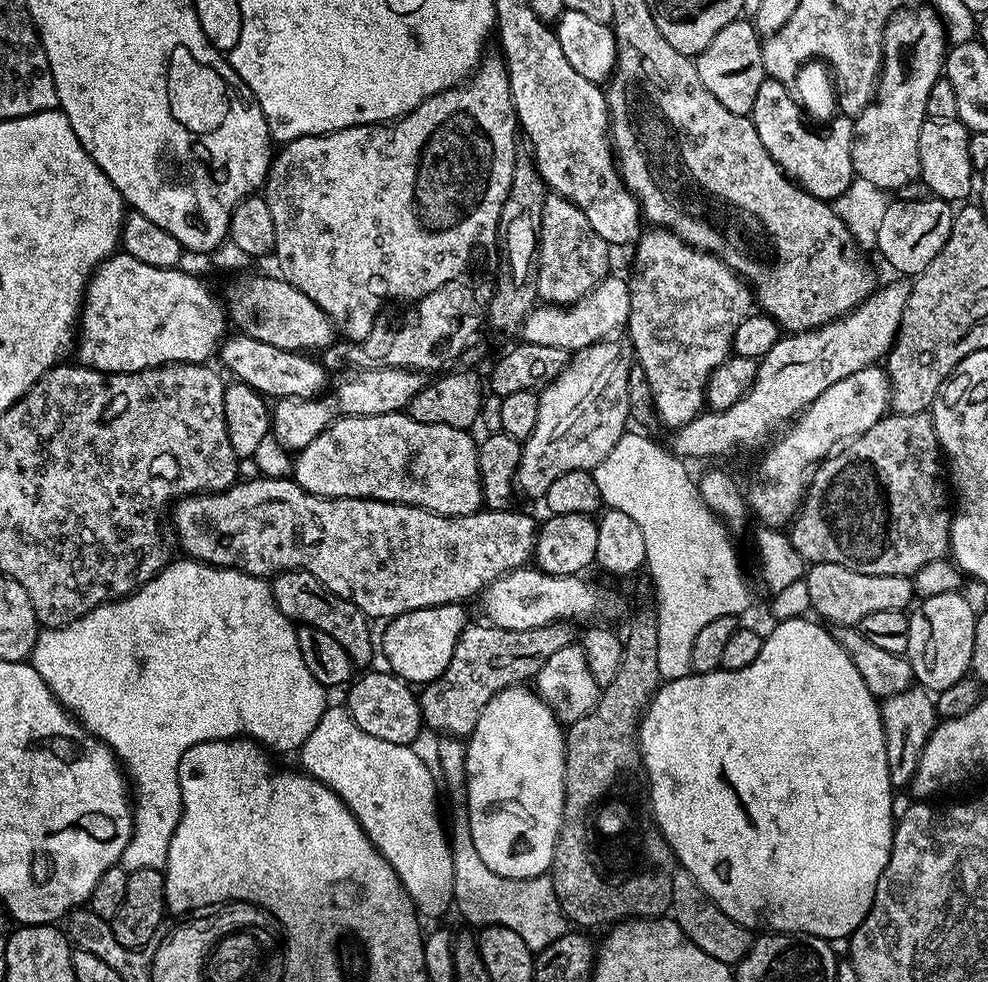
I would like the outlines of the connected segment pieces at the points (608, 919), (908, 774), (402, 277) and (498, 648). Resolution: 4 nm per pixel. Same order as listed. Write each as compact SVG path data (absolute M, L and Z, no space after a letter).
M651 603L648 604L642 605L628 624L628 636L623 637L622 662L618 662L614 682L603 685L600 699L590 714L582 714L578 722L567 725L564 738L564 812L560 815L560 833L550 875L554 894L558 894L565 917L584 930L592 930L588 928L596 928L599 924L611 926L633 918L660 918L672 907L672 887L678 861L652 817L638 735L640 717L662 683L658 674L656 610Z
M913 686L902 690L902 694L883 697L879 701L882 730L886 742L886 766L890 770L893 789L907 789L912 783L922 750L938 723L936 701L927 688Z
M500 54L485 55L480 63L476 66L476 71L471 76L467 77L463 82L456 85L454 88L447 88L445 92L439 92L433 96L428 96L414 110L410 110L401 116L399 120L391 124L385 122L383 124L359 124L358 126L350 126L343 128L337 132L327 132L324 136L303 136L297 140L289 140L283 145L284 148L275 153L272 158L272 165L268 167L268 176L264 179L262 185L262 195L266 206L270 206L270 218L274 221L274 246L276 247L274 259L280 269L279 275L286 282L290 282L290 286L294 286L298 290L302 290L302 294L306 294L306 298L310 298L310 302L314 302L320 307L335 322L334 327L341 337L345 336L348 340L364 340L372 332L372 323L376 320L376 315L380 312L380 307L387 300L412 300L411 302L419 302L423 296L430 294L434 290L438 290L438 286L446 286L446 282L451 280L461 279L465 275L464 272L468 268L468 263L472 260L472 251L475 248L493 248L498 244L498 229L500 226L500 215L502 214L502 206L506 202L506 194L510 190L510 182L514 178L514 162L516 161L516 146L518 143L518 121L516 118L516 107L512 101L510 92L510 78L508 71L504 65L504 57Z
M564 622L538 626L534 630L506 630L480 624L469 623L454 646L450 666L446 666L438 678L423 685L419 693L422 718L429 729L432 727L440 732L436 734L457 738L471 736L486 702L490 702L492 696L498 695L503 688L531 681L546 658L554 655L554 650L562 650L562 646L574 640L568 629L571 627Z

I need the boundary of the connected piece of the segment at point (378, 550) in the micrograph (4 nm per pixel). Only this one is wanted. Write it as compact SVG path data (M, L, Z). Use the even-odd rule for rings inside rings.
M292 478L244 480L232 485L225 492L202 492L194 496L185 496L175 501L172 512L172 528L176 531L176 540L185 557L200 560L203 564L213 564L219 568L236 568L251 576L271 577L274 572L272 564L276 566L291 566L293 569L309 572L322 582L334 594L338 594L359 606L365 614L372 614L375 608L380 608L384 600L392 600L393 613L409 612L419 608L430 606L442 606L443 604L459 604L468 602L472 595L483 593L484 589L497 580L502 574L513 572L516 568L525 567L533 559L536 550L536 534L538 520L527 516L524 512L509 510L506 512L493 512L481 510L469 516L443 516L437 512L431 512L425 508L415 508L409 504L391 504L385 500L361 500L358 496L312 496L304 488L301 488Z

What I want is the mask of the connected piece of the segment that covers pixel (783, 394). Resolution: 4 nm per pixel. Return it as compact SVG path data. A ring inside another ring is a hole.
M896 278L893 284L888 284L885 288L884 285L877 287L853 312L841 316L838 320L831 320L821 328L781 335L779 342L766 355L760 357L756 377L748 392L724 412L701 411L693 420L675 429L671 433L671 451L681 458L689 458L688 456L724 456L735 448L744 448L747 444L770 435L783 420L791 421L812 404L818 394L830 390L834 382L842 382L842 378L850 378L850 374L863 368L879 365L892 349L902 322L902 310L906 310L909 285L903 282L905 283L903 279Z

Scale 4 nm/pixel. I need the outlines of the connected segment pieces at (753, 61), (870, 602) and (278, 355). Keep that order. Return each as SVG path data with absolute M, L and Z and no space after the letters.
M741 18L722 26L722 30L714 34L714 42L710 42L710 46L706 46L706 50L702 50L694 60L698 78L702 78L702 86L706 86L706 90L710 90L710 94L714 94L714 98L726 106L726 110L739 116L751 113L758 86L762 86L766 79L762 62L762 37L755 23L747 19Z
M813 564L807 569L806 584L807 580L808 600L812 603L813 610L817 612L815 615L832 626L837 624L856 626L862 618L866 618L866 614L875 614L878 610L904 610L914 600L911 576L862 574L837 564Z
M243 334L229 335L218 349L218 360L224 363L223 371L233 372L239 383L250 386L265 398L285 396L310 400L319 397L329 387L330 376L328 380L327 370L312 359L316 358L303 352L278 350L278 346L270 346L270 342L258 342L258 338Z

